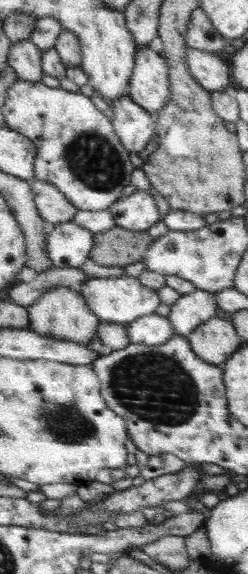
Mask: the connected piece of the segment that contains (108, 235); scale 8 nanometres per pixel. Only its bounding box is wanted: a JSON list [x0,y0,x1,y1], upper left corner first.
[91,226,155,266]

